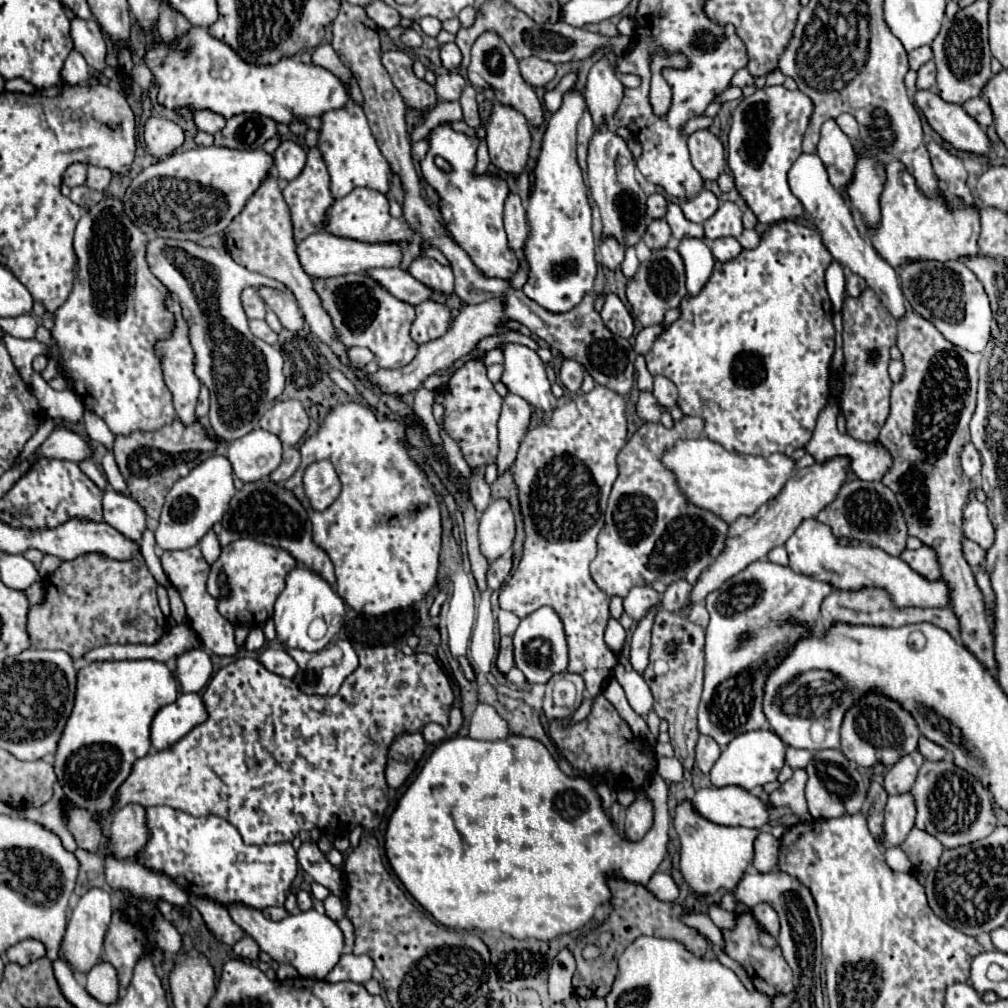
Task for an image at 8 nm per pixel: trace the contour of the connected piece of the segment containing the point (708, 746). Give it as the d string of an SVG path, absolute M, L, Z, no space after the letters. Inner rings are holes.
M701 735L699 737L699 743L697 743L697 767L703 771L703 773L709 773L711 767L715 765L715 761L719 759L721 755L721 749L717 745L717 741L713 741L713 737L707 737L707 735Z

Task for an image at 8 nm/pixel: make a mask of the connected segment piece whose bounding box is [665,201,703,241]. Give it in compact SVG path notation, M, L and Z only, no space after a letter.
M667 203L667 213L665 213L665 221L671 227L673 237L679 241L681 237L701 237L703 239L703 225L693 223L689 219L685 219L681 207L677 203Z

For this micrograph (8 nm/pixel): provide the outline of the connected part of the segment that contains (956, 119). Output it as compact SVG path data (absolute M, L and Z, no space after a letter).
M917 89L913 95L915 105L923 111L929 125L955 149L971 151L977 155L987 155L991 143L985 131L965 113L961 105L953 105L943 101L933 91Z

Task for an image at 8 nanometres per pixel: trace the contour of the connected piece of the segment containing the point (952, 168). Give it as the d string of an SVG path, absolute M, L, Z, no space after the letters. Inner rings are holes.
M929 141L927 149L929 149L929 155L931 155L933 171L935 171L937 179L943 183L945 193L949 197L959 197L967 205L971 205L973 197L971 197L971 191L969 191L969 185L967 185L967 171L963 167L961 159L951 155L947 149L943 149L935 141Z

